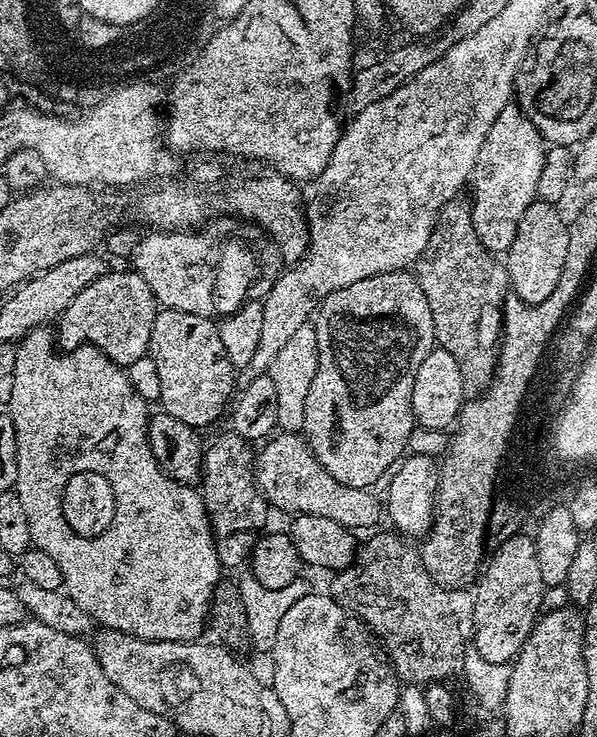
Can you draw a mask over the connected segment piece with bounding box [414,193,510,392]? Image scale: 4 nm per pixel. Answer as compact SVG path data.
M460 193L443 204L431 232L426 249L416 259L414 274L421 286L433 315L437 347L453 355L462 373L467 391L483 391L493 379L499 364L500 342L503 333L505 298L510 292L507 265L489 251L478 238L472 218L472 202L469 195Z

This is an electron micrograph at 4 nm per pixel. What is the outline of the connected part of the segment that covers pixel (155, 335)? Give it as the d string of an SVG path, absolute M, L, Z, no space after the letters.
M165 308L157 311L150 330L148 350L162 382L159 407L197 430L204 430L223 412L225 415L237 387L236 372L222 350L216 325L217 321L207 316Z

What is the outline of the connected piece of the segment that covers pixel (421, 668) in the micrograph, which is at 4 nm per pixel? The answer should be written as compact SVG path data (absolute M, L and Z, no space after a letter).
M405 539L401 543L380 541L364 549L360 564L346 574L337 571L330 581L330 594L347 612L353 612L364 621L377 640L384 645L392 668L401 681L408 686L427 686L448 682L452 675L459 673L464 662L465 648L470 644L470 624L460 617L457 593L438 583L420 561L419 551Z

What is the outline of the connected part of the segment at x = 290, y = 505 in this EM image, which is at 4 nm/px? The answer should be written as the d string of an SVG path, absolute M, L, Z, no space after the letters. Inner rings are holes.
M281 431L279 434L273 435L261 448L264 449L261 452L259 449L254 456L256 485L259 486L260 493L273 509L281 508L284 512L292 512L291 514L302 516L330 518L334 522L351 529L361 529L364 526L374 526L381 523L381 497L379 500L372 488L355 488L338 482L332 474L325 470L322 462L318 462L318 458L309 450L308 442L303 435Z

